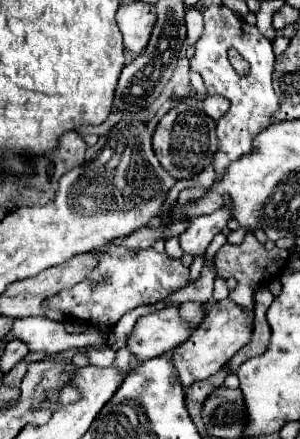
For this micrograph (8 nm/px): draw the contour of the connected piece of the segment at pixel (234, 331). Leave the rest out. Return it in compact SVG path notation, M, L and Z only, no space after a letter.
M223 299L211 307L205 323L199 329L195 329L195 333L183 345L179 345L175 349L173 363L179 371L179 379L181 379L183 387L189 387L195 381L215 375L219 371L219 367L223 367L243 345L247 345L251 341L253 311L255 311L255 307L243 309L237 303L233 303L231 299Z

